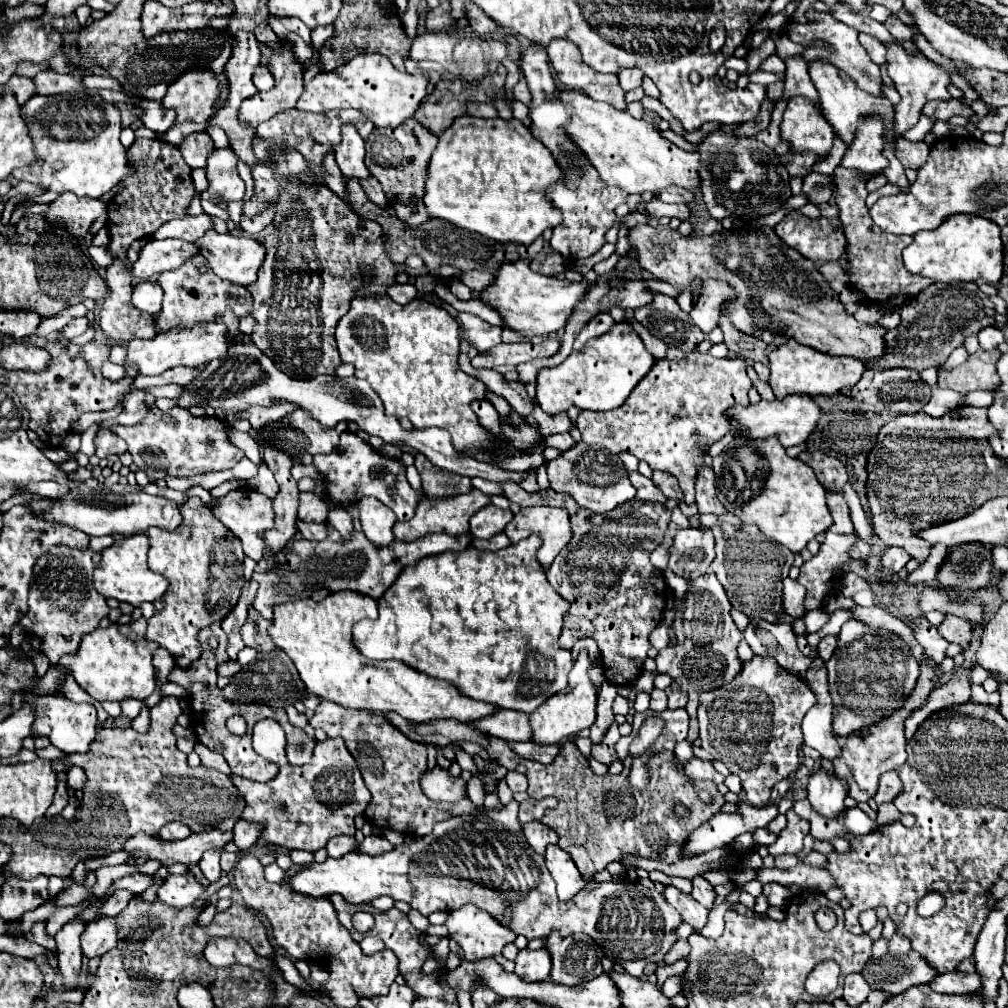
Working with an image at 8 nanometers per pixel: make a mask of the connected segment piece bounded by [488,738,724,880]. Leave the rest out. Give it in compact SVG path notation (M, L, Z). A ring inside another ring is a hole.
M490 738L488 754L496 762L512 762L512 766L524 764L528 768L528 794L532 798L540 800L554 796L558 800L556 808L546 810L542 822L558 834L558 846L562 846L572 856L584 880L592 880L598 872L606 870L610 862L622 860L628 854L638 854L668 864L676 862L690 830L704 824L724 804L724 796L718 794L712 782L690 784L684 776L684 768L676 764L672 752L660 752L648 760L650 786L644 792L638 792L628 784L628 772L616 776L594 774L588 760L582 756L574 742L566 742L556 760L548 766L516 756L500 738ZM700 790L712 794L710 804L698 798ZM678 804L690 806L690 812L686 816L678 816L674 812Z

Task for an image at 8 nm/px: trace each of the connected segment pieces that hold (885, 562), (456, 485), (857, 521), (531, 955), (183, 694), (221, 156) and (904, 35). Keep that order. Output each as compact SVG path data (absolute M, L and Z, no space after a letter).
M884 548L882 556L880 556L882 568L890 574L900 572L908 560L910 560L910 554L904 548Z
M416 454L416 470L422 478L422 488L426 498L452 498L472 490L472 482L468 476L460 476L454 472L446 472L434 466L426 456Z
M850 484L844 486L844 496L846 496L846 502L848 502L848 508L850 508L850 514L852 514L852 520L854 520L854 528L858 532L858 538L868 542L868 544L874 544L874 534L872 534L872 526L860 506L860 500L858 500L858 494L852 490Z
M540 948L540 950L520 950L516 958L516 974L526 980L526 982L542 982L550 980L550 954Z
M169 681L162 685L161 694L162 697L176 696L177 698L186 698L188 696L187 691L183 687Z
M214 150L208 158L208 188L202 194L208 194L208 200L222 198L226 204L240 202L246 194L246 184L236 172L238 156L230 150Z
M890 17L884 23L886 29L894 36L894 38L912 40L914 38L913 32L910 28L902 23L899 19Z

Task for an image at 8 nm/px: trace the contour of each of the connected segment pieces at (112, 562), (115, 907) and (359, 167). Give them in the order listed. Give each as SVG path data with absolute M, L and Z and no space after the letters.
M134 534L134 536L114 542L110 548L102 550L102 560L94 570L94 588L104 598L116 598L120 602L130 602L132 606L140 606L142 602L158 600L166 592L168 582L164 576L160 576L148 568L148 564L146 564L148 548L150 548L148 536Z
M116 890L114 896L110 896L110 898L106 900L106 904L102 906L102 910L100 910L98 916L102 916L104 912L106 912L108 916L116 916L120 910L124 910L124 908L128 906L130 900L132 900L132 892L130 892L130 890Z
M350 124L342 128L342 144L336 148L336 162L348 180L364 180L370 176L370 170L364 164L364 140Z

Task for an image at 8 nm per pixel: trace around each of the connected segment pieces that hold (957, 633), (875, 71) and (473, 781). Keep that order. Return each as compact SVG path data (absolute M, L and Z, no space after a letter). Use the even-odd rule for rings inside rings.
M946 616L944 622L936 630L942 638L946 638L948 642L960 644L964 650L968 648L968 642L972 638L972 634L970 634L972 624L968 620L958 620L958 616Z
M808 11L806 16L809 20L808 24L798 24L798 22L787 21L784 24L788 37L797 44L806 44L808 52L804 52L804 60L810 64L814 60L824 60L824 62L830 62L830 64L836 64L840 70L844 70L856 84L858 88L862 88L864 92L872 94L872 96L878 96L882 98L884 92L882 92L882 78L880 78L880 68L878 64L872 62L872 58L868 56L868 52L862 48L862 44L858 42L858 34L854 28L838 22L836 18L828 13ZM806 40L806 42L804 42ZM815 40L826 40L826 42L832 42L832 46L836 48L834 54L826 56L826 50L820 50L820 48L810 48L811 42Z
M473 775L467 783L467 794L478 807L482 807L486 796L483 781L480 777Z

